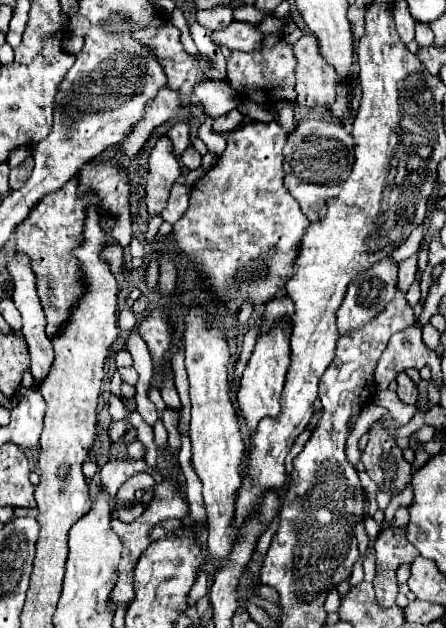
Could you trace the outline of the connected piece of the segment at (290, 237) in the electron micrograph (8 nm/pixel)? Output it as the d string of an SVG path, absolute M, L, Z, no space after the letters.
M272 120L272 122L246 122L240 128L232 130L232 134L228 134L228 138L226 138L228 140L226 150L218 156L214 166L192 186L192 190L190 190L190 206L188 206L188 210L182 214L182 218L172 228L172 238L174 238L174 244L176 244L176 256L184 258L186 266L196 270L196 276L198 276L204 292L218 306L224 306L228 314L238 314L244 302L250 302L252 306L266 304L268 300L272 300L278 294L278 290L284 290L288 278L292 278L292 274L296 272L296 254L300 254L300 238L304 236L304 230L310 226L310 220L300 210L300 204L290 194L290 190L284 186L284 168L282 168L284 154L282 154L282 150L284 150L284 146L288 142L288 134L290 132L278 120Z

